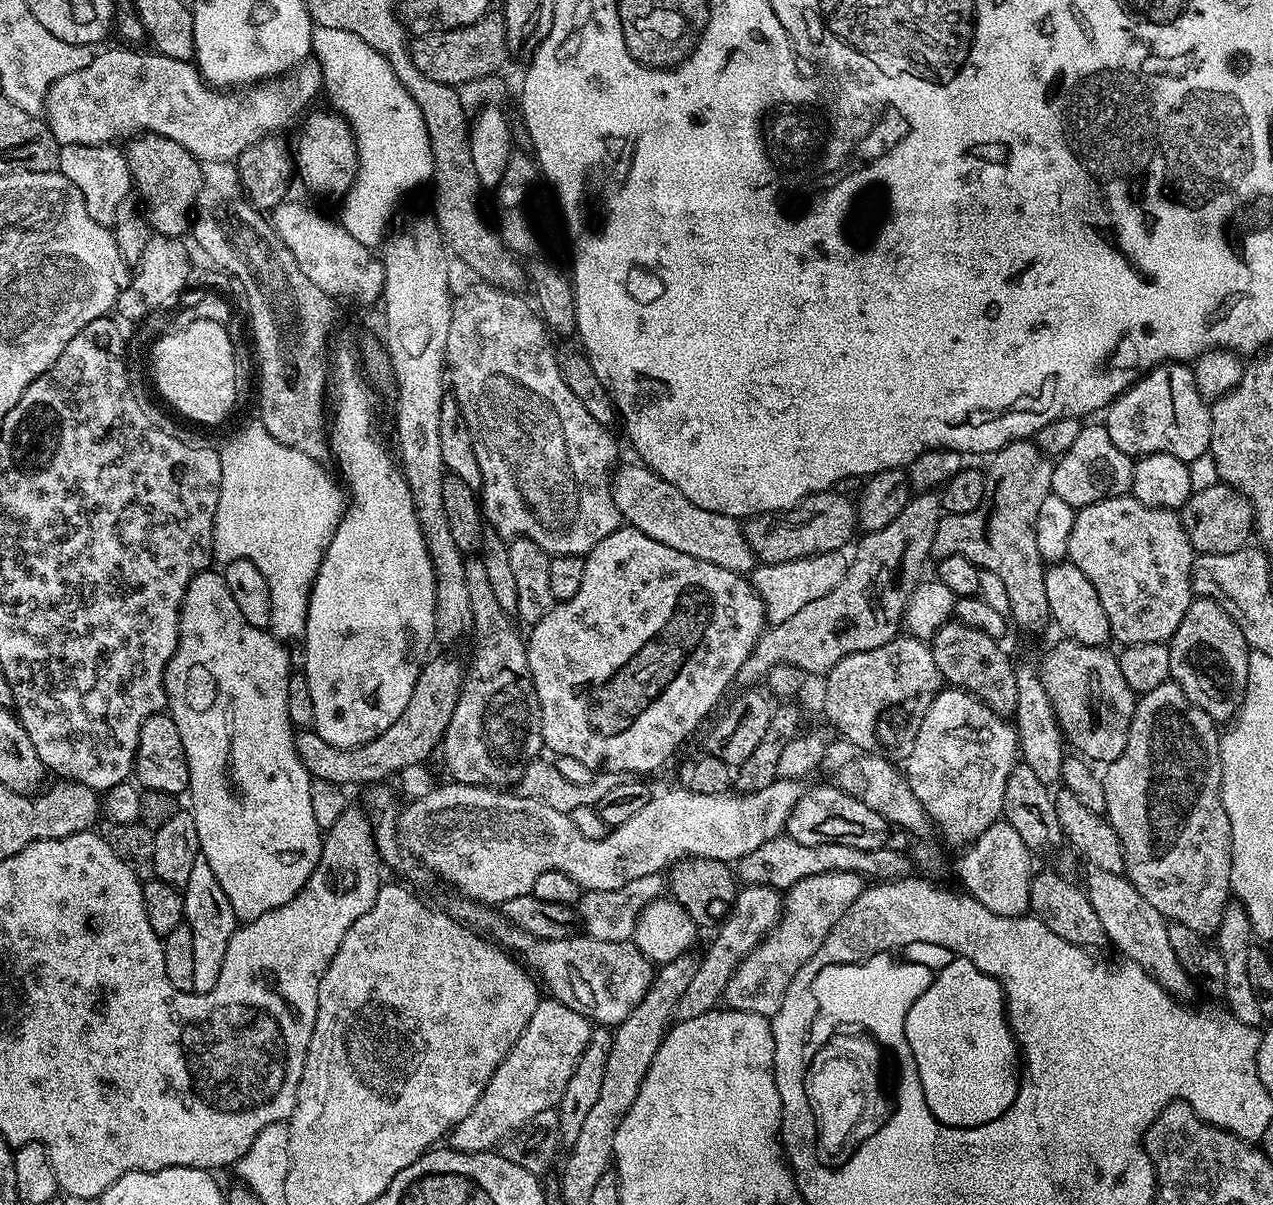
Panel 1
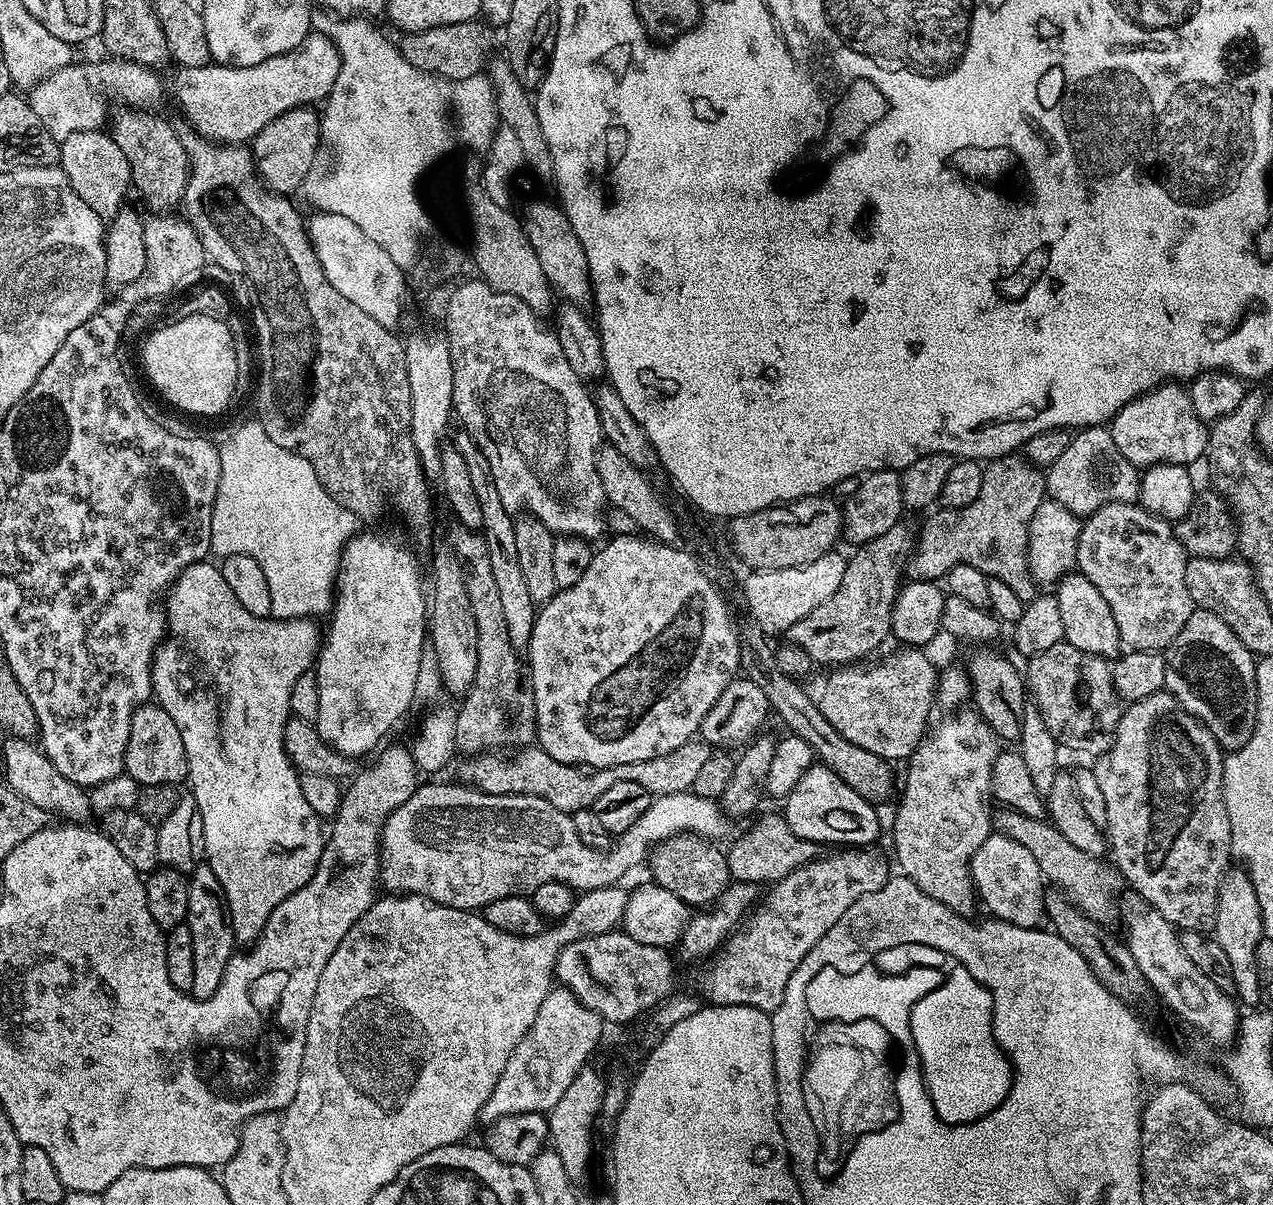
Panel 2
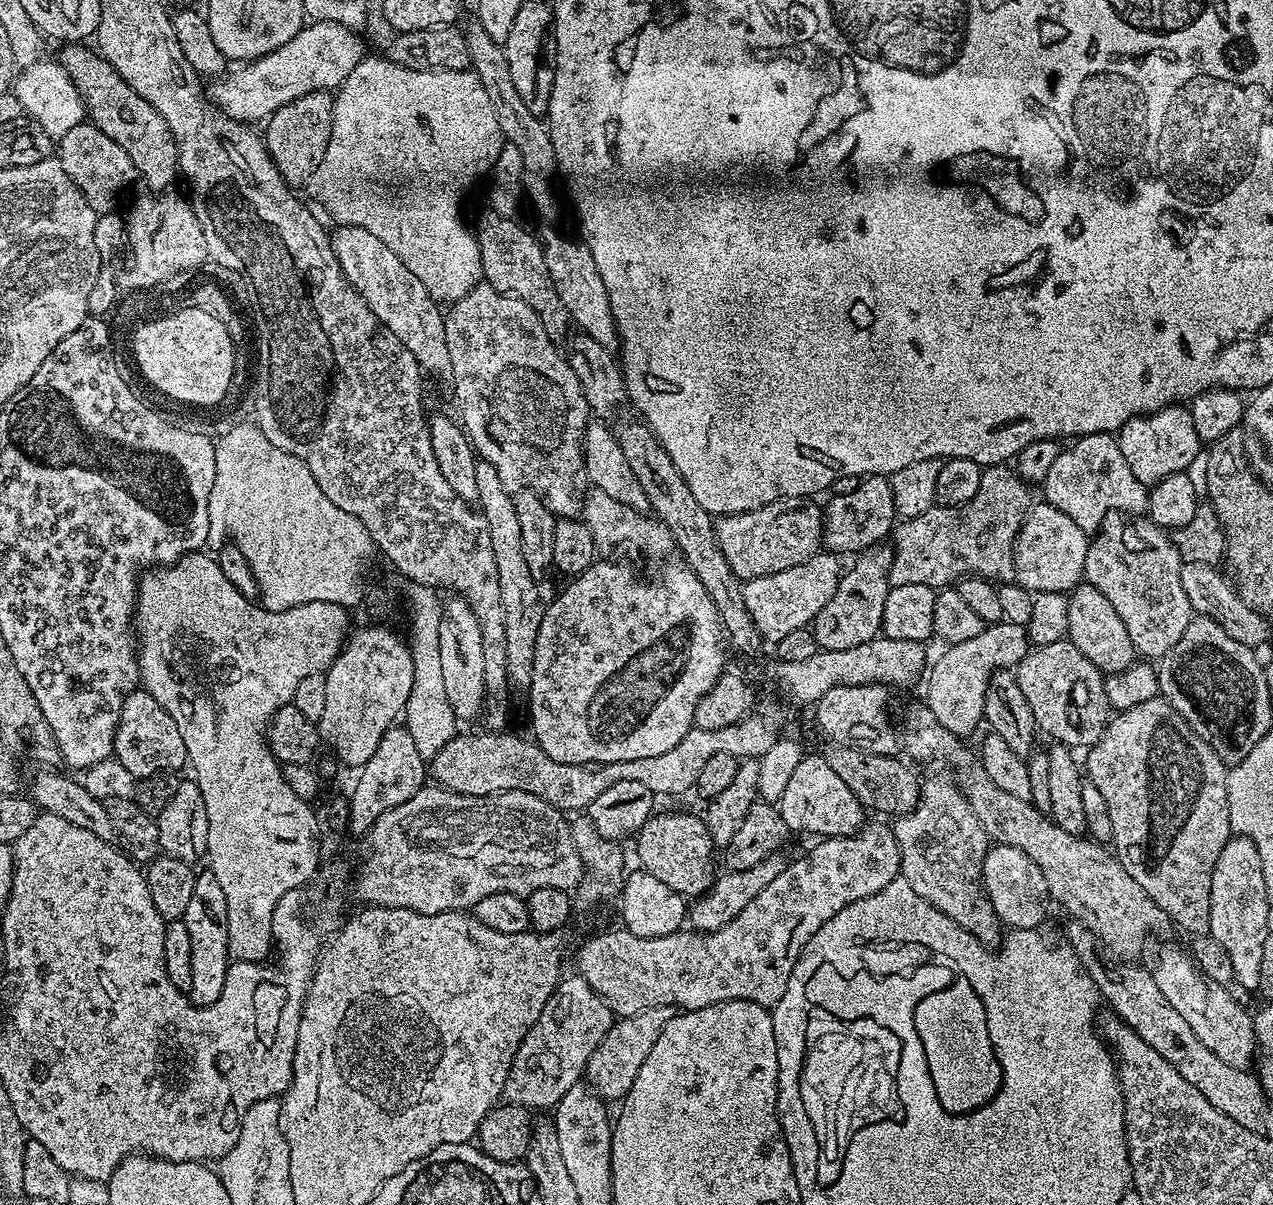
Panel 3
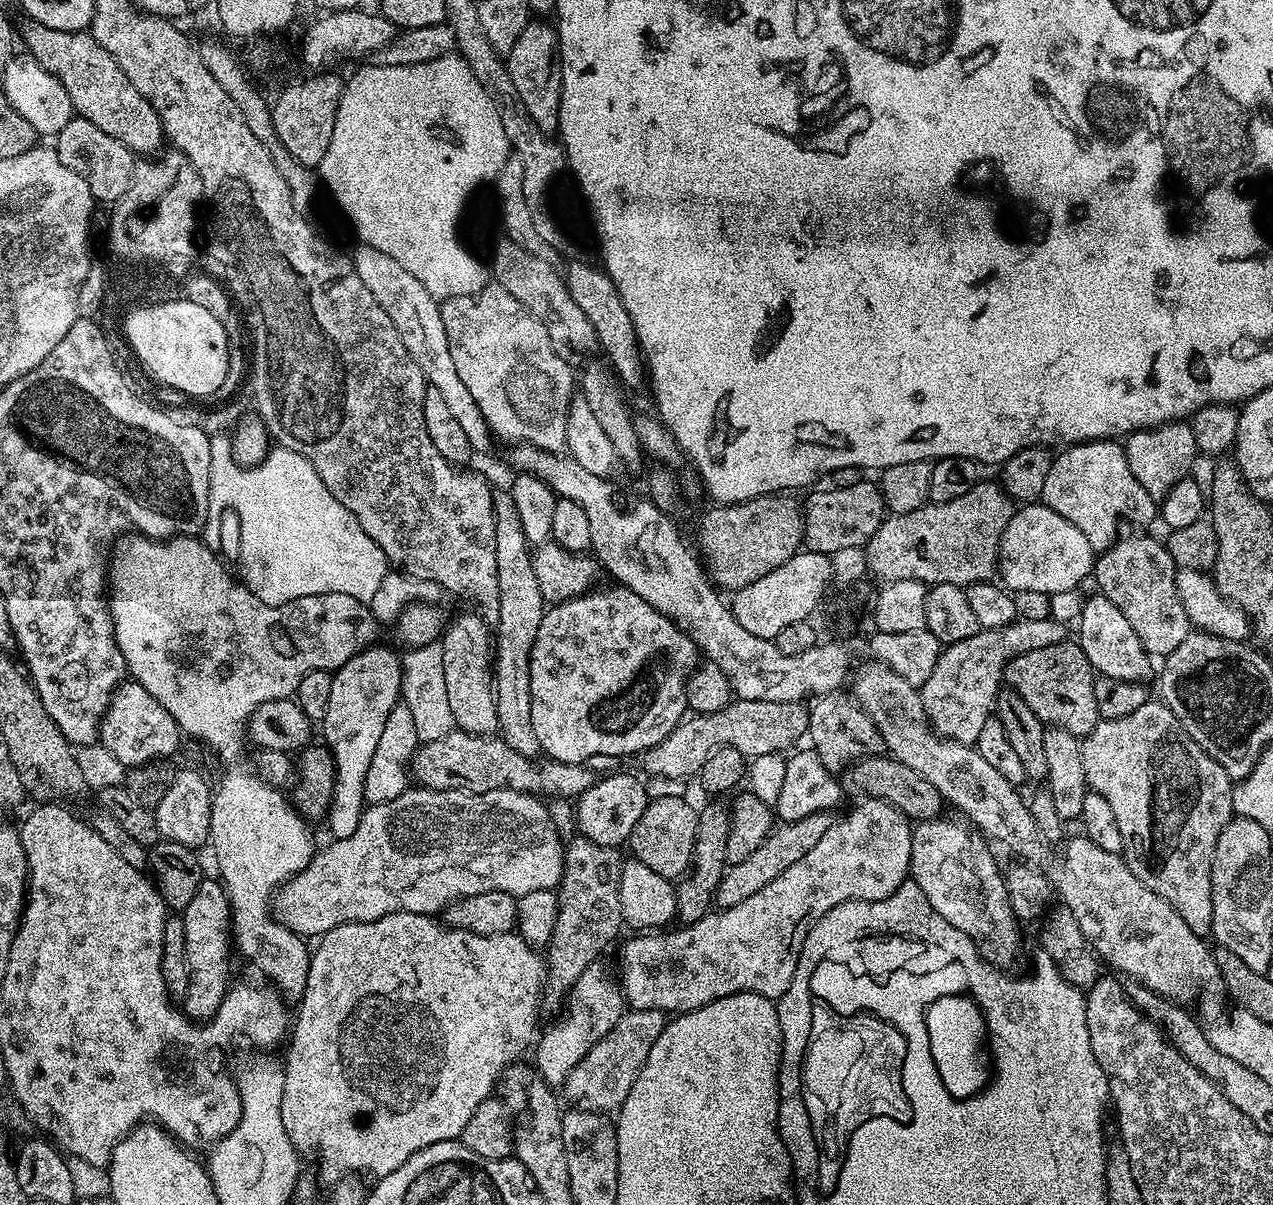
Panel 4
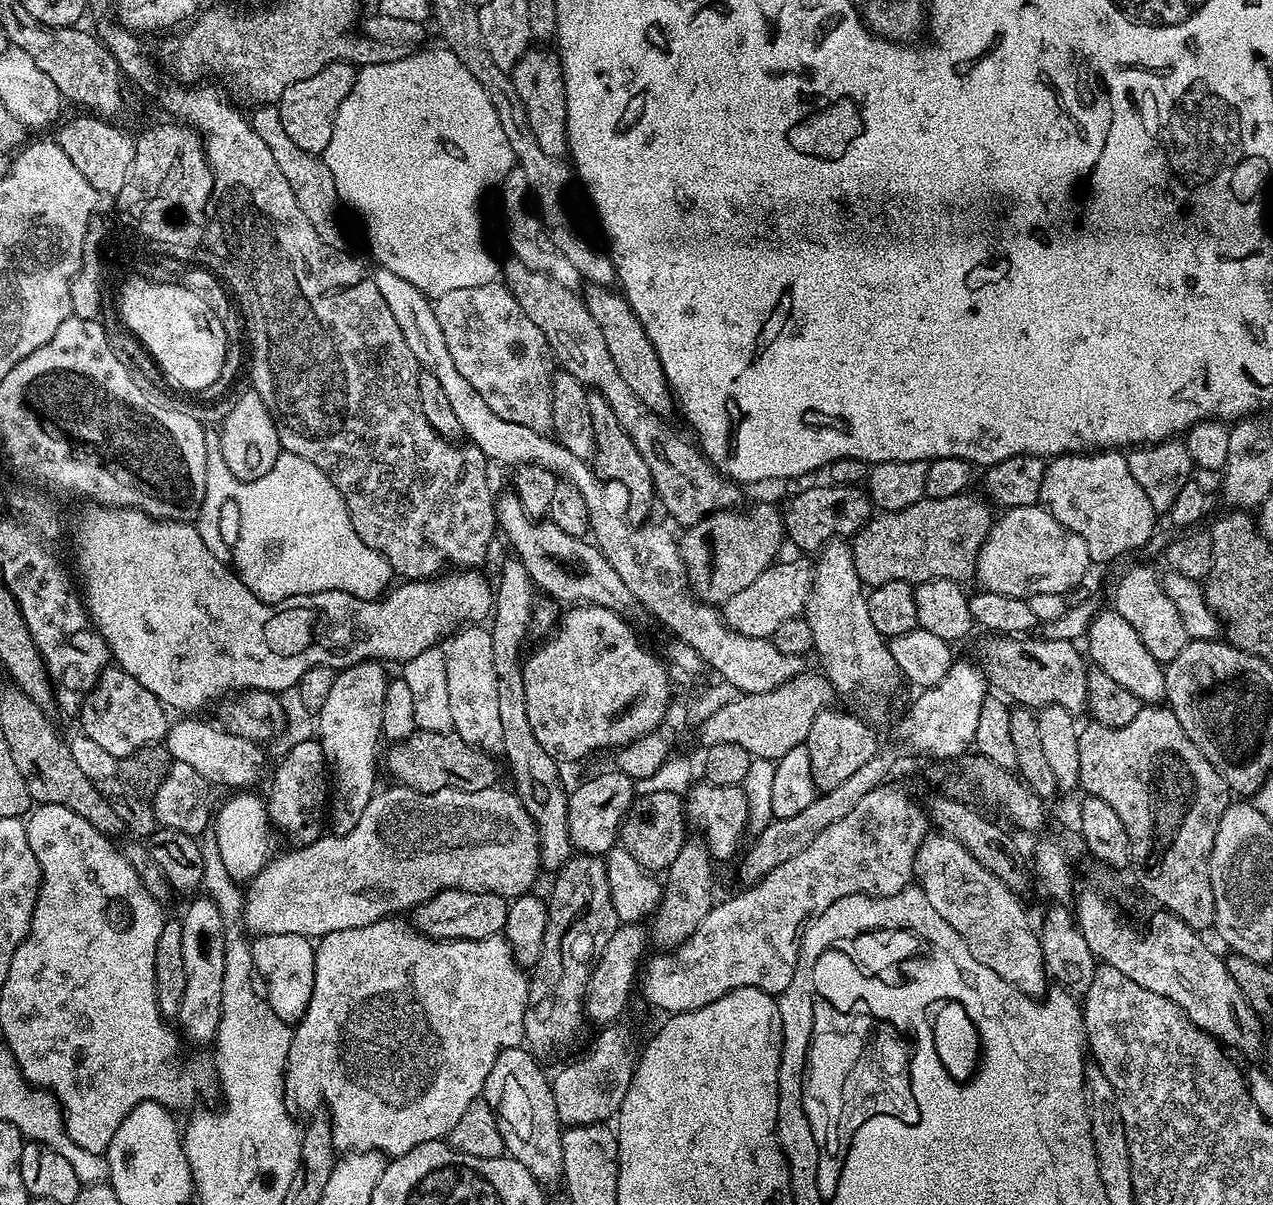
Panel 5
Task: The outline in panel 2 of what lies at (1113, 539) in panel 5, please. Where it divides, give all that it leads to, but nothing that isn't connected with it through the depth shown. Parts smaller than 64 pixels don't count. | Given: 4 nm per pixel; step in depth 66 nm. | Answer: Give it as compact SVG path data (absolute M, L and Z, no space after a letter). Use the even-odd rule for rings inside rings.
M1107 427L1077 431L1058 462L1046 470L1046 492L1051 500L1066 506L1076 516L1087 518L1107 504L1130 504L1140 499L1141 473L1114 446Z

